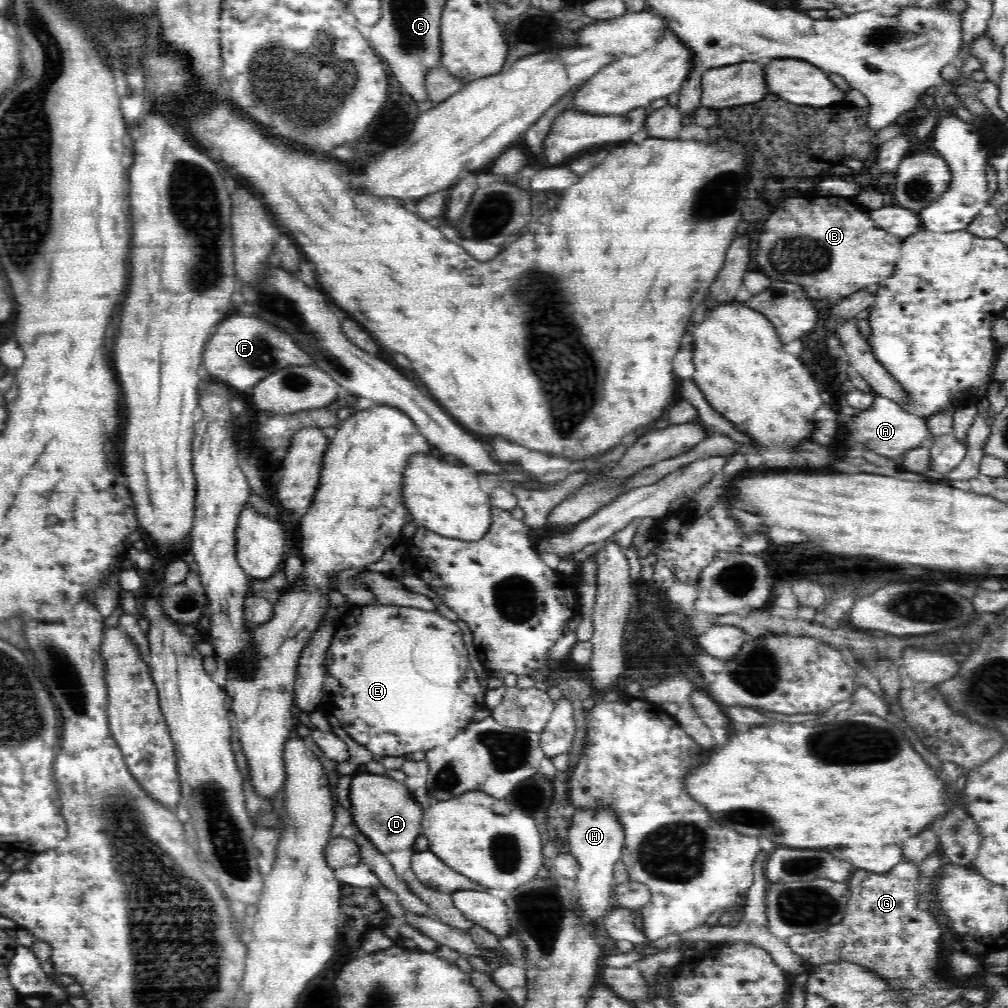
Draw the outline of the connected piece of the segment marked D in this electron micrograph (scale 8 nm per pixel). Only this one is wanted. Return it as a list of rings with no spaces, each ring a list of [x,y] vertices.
[[[362,771],[353,775],[349,800],[352,804],[352,824],[358,827],[366,839],[374,843],[380,853],[410,849],[414,840],[424,833],[422,820],[426,808],[422,808],[415,800],[405,782]]]

